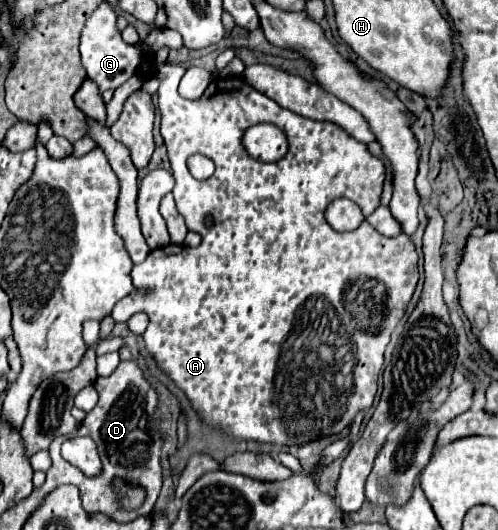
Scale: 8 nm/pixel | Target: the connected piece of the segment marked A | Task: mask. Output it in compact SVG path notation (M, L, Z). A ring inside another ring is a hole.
M164 63L164 65L154 65L154 71L160 71L160 75L162 75L162 83L158 89L158 109L162 113L160 133L164 137L164 145L168 149L172 173L176 179L172 193L174 193L178 211L186 219L188 229L200 233L202 243L196 249L184 247L184 245L166 245L166 247L150 251L150 255L144 263L134 265L134 269L132 269L134 291L128 297L124 297L120 303L116 303L116 307L112 309L114 321L128 321L134 313L144 311L150 317L150 325L144 331L144 341L146 341L148 351L154 353L162 371L166 371L174 379L174 383L186 391L188 399L192 401L192 407L200 413L200 417L206 423L210 423L214 427L222 427L224 431L228 431L236 439L252 439L252 441L260 441L260 443L280 443L280 445L300 445L300 443L314 441L318 437L340 433L342 429L346 429L350 425L356 411L368 409L372 405L372 401L376 397L376 389L378 389L378 373L380 373L382 363L384 363L384 349L390 341L394 327L404 317L408 303L412 299L414 287L418 283L418 269L416 269L418 255L416 255L414 243L410 241L408 235L398 235L398 237L390 239L390 237L380 235L370 223L362 223L352 233L338 233L324 219L324 211L326 211L328 203L338 199L338 197L352 199L362 209L364 215L370 215L374 209L378 209L384 179L386 179L384 161L380 157L372 155L368 151L366 143L358 143L356 139L352 139L340 125L328 123L328 121L312 121L312 119L300 117L288 109L282 109L278 103L274 103L272 99L268 99L266 95L260 95L260 91L250 87L242 75L226 75L226 77L218 75L210 81L210 85L206 87L206 91L200 99L188 101L188 99L180 97L176 91L178 83L186 71L184 67ZM256 123L274 123L276 127L280 127L288 135L290 149L280 161L262 163L262 161L252 159L248 155L248 151L244 149L242 135L246 133L248 127L252 127ZM190 151L206 155L214 161L216 171L210 179L198 181L190 175L190 171L186 171L186 159L188 159ZM206 215L212 215L210 227L206 225Z

